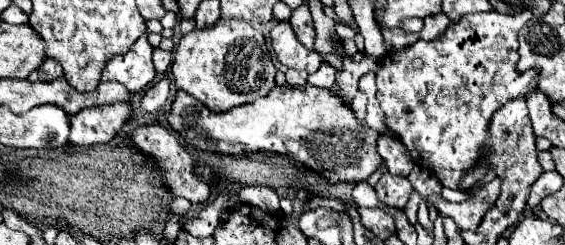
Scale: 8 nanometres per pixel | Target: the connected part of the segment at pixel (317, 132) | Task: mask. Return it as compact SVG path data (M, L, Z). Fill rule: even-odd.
M309 83L303 87L275 87L261 101L233 107L229 113L207 111L205 105L179 91L169 113L169 125L199 151L225 155L273 151L293 157L303 167L319 173L327 183L367 181L383 163L377 153L379 133L367 123L361 123L351 105L339 95Z

